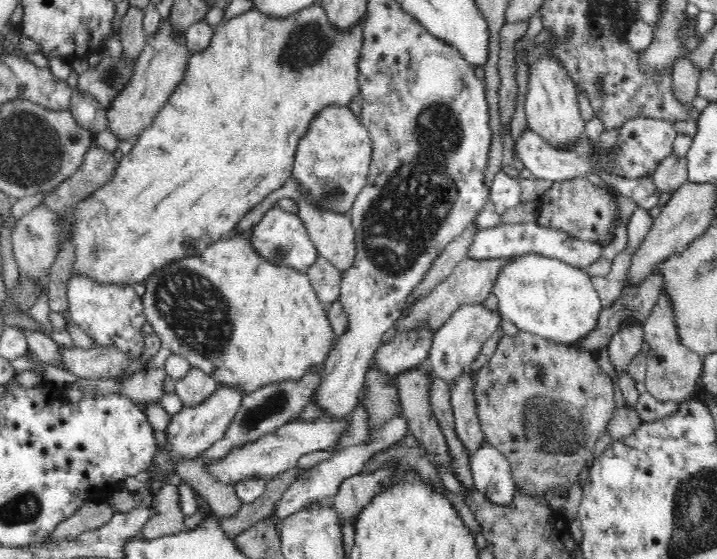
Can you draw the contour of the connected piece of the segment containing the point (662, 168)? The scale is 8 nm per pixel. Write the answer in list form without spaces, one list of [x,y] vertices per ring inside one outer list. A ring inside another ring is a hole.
[[[667,156],[650,176],[660,193],[677,190],[688,181],[688,163],[684,157]]]

